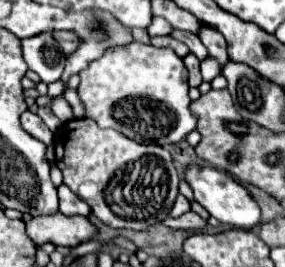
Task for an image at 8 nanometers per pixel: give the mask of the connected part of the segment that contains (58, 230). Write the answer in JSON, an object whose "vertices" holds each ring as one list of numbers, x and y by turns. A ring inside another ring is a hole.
{"vertices":[[56,212,52,216,36,216,26,224,26,234,36,246,52,242,54,246,78,246,98,236,98,228,86,216,64,216]]}

